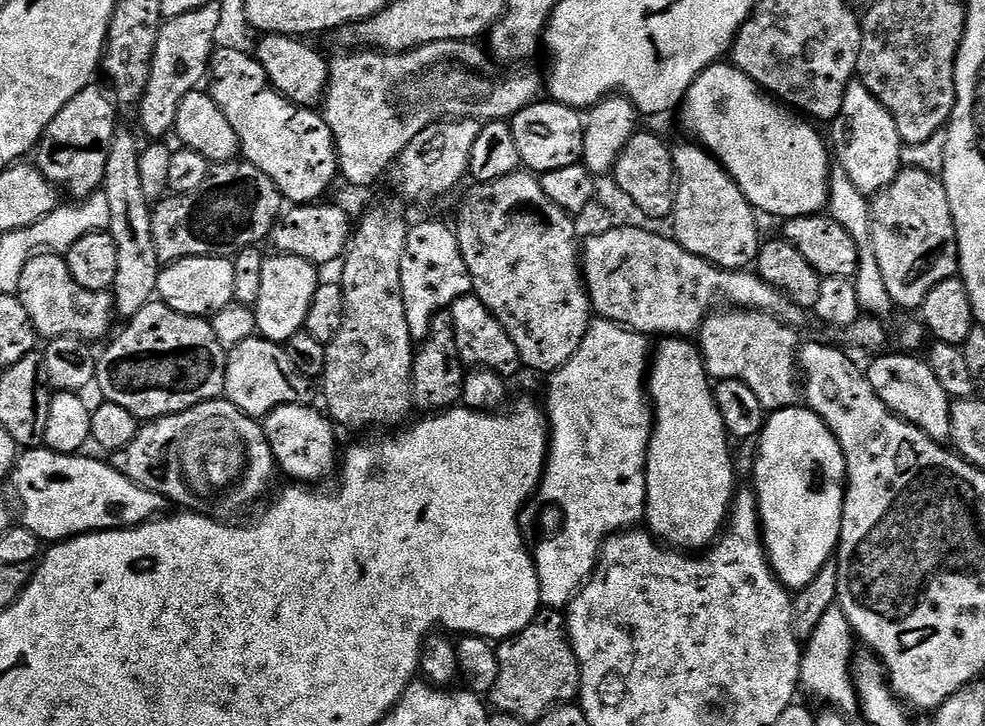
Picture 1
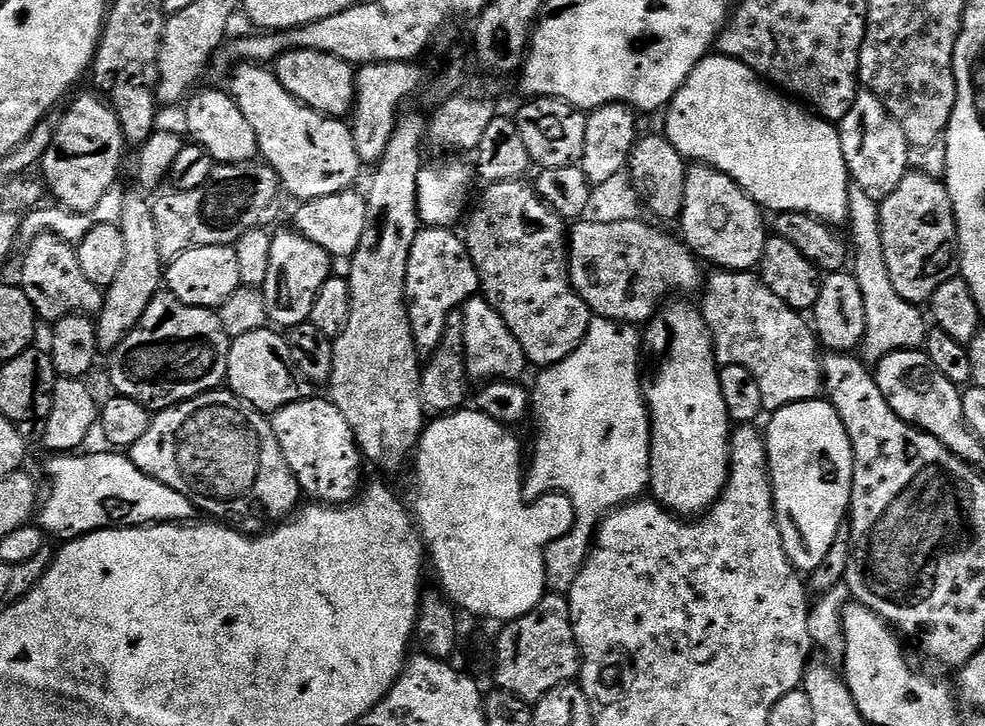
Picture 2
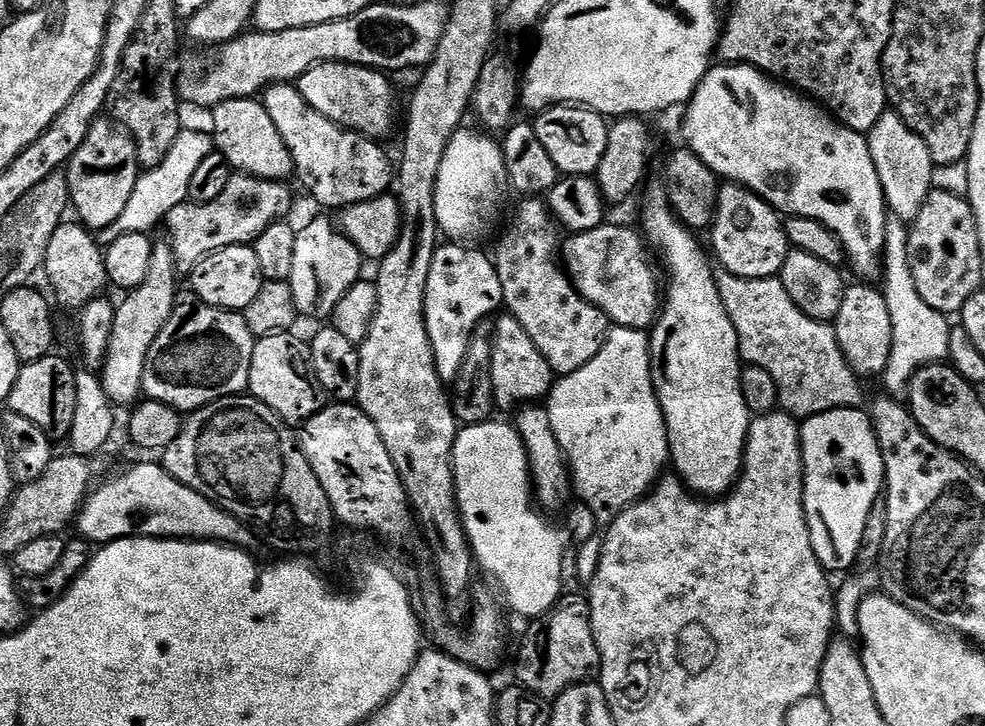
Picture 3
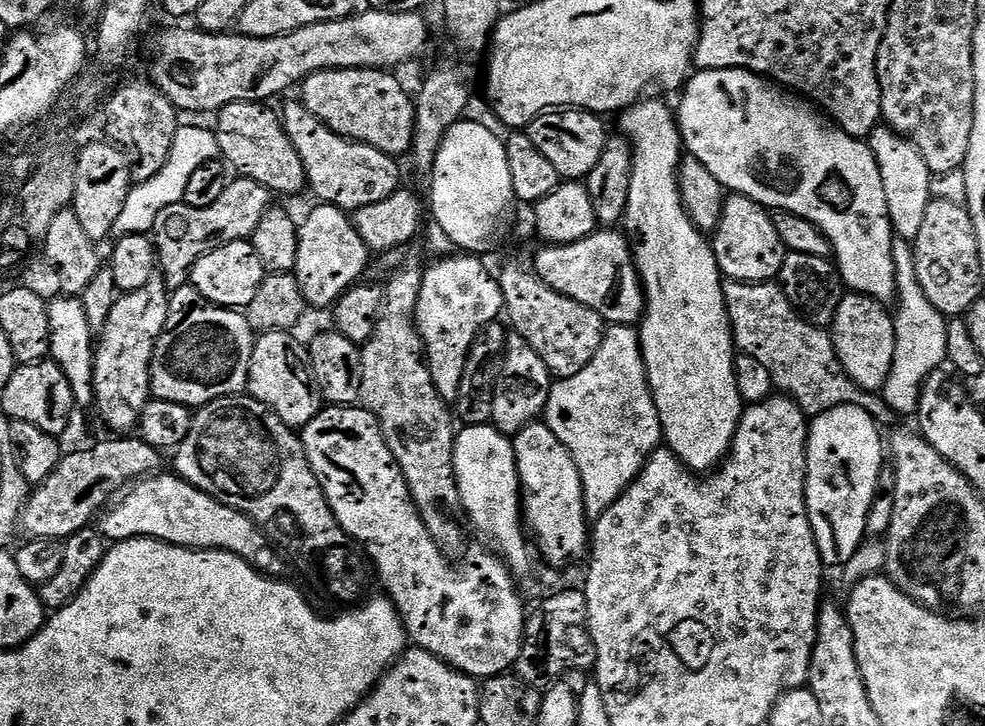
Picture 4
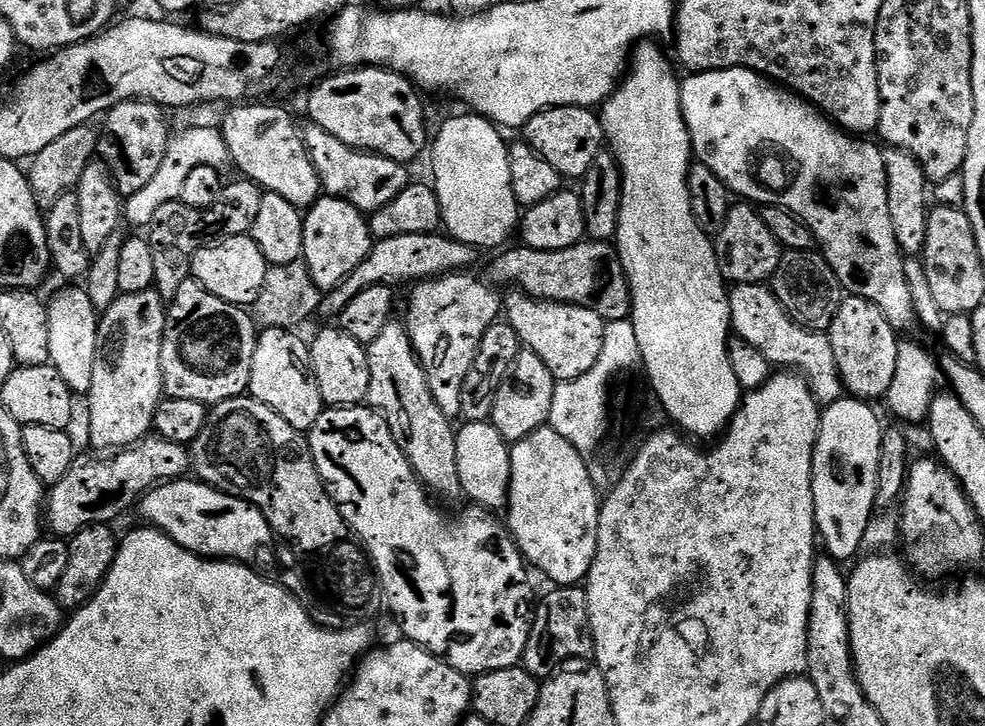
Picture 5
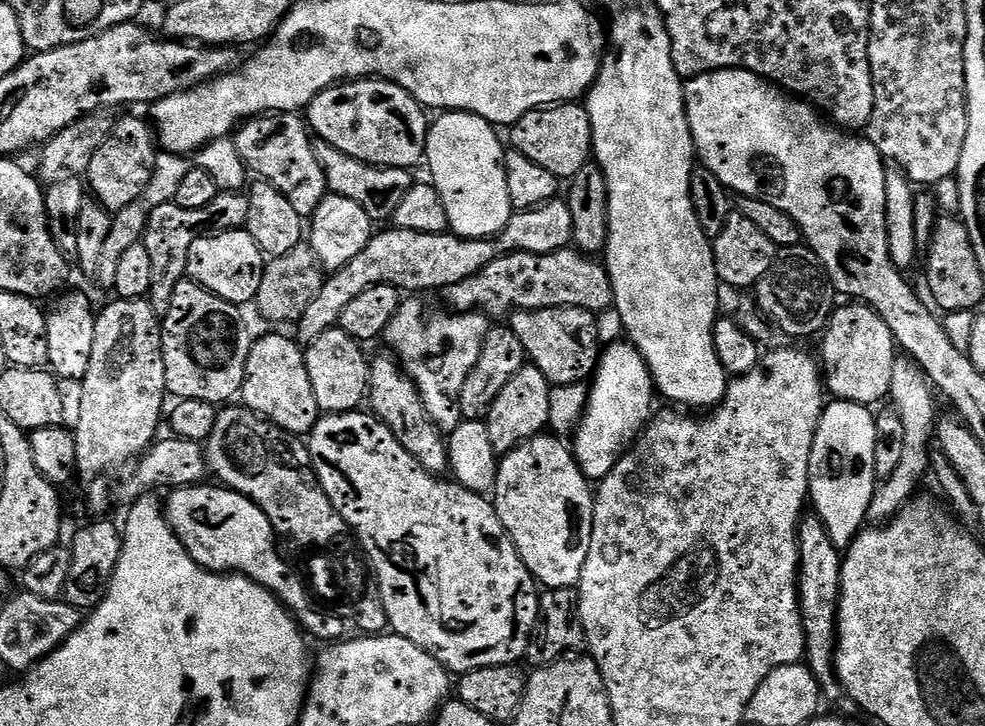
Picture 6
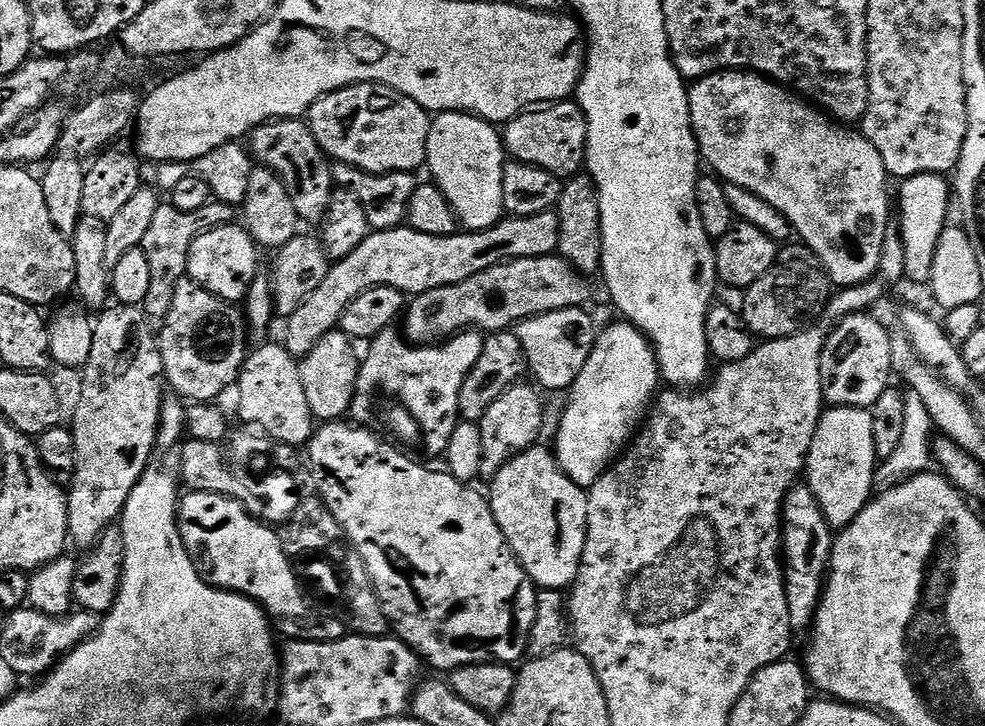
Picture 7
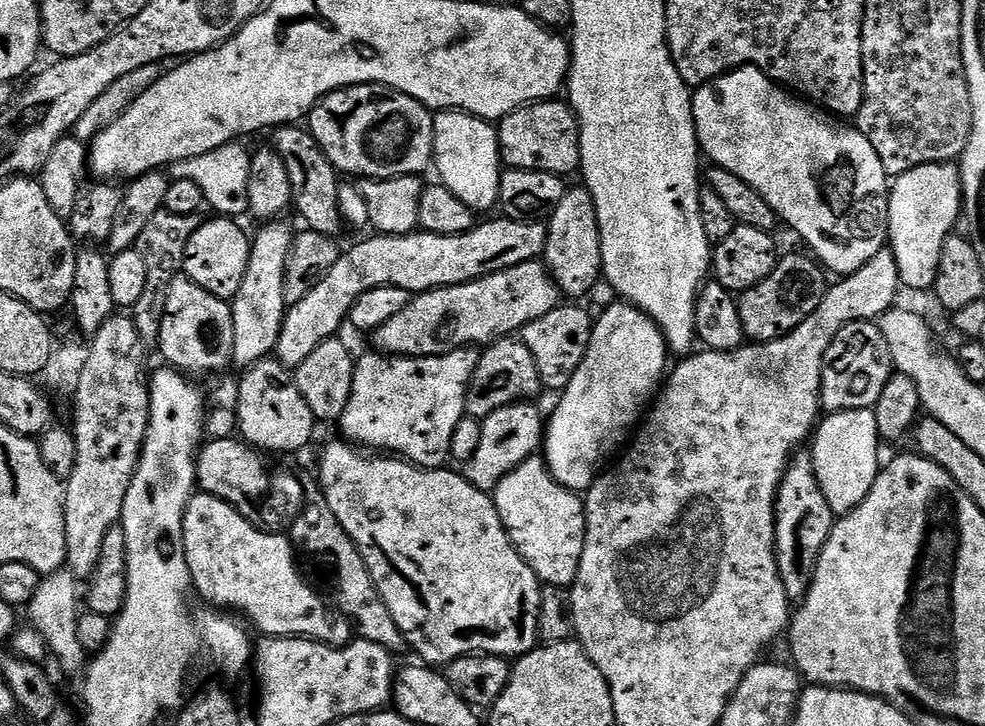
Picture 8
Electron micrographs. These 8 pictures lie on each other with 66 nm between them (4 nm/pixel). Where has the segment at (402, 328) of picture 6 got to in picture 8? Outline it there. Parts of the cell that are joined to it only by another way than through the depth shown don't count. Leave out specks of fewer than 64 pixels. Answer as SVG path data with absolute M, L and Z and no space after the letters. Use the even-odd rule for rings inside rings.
M461 350L444 356L359 357L352 394L340 413L343 439L368 450L403 458L417 468L440 470L449 463L458 426L466 419L468 390L480 352Z

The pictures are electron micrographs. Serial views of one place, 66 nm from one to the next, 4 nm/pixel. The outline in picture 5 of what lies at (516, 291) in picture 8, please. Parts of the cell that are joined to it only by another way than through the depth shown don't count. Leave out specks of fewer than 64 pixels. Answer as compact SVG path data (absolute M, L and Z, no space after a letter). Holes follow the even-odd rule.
M581 242L570 246L566 250L534 250L533 248L526 248L523 246L517 246L513 252L506 252L507 250L501 251L499 253L500 261L496 264L496 280L497 285L500 284L512 284L508 286L518 286L519 291L525 292L527 296L532 296L535 300L553 300L559 304L577 304L583 308L593 308L599 316L604 319L604 321L609 320L627 320L629 319L630 313L632 311L632 299L630 298L630 290L628 289L628 276L624 273L624 267L620 261L620 255L616 253L615 247L608 242Z

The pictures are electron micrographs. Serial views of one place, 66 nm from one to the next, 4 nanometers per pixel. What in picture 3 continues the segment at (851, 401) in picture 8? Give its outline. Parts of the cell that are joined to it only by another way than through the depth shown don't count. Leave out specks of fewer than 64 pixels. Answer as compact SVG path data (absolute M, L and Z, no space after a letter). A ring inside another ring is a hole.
M856 282L856 285L845 287L842 306L834 321L836 337L844 357L852 365L852 371L864 376L879 377L890 362L892 346L892 328L890 310L884 293L879 287L868 282ZM864 375L864 376L863 376Z

